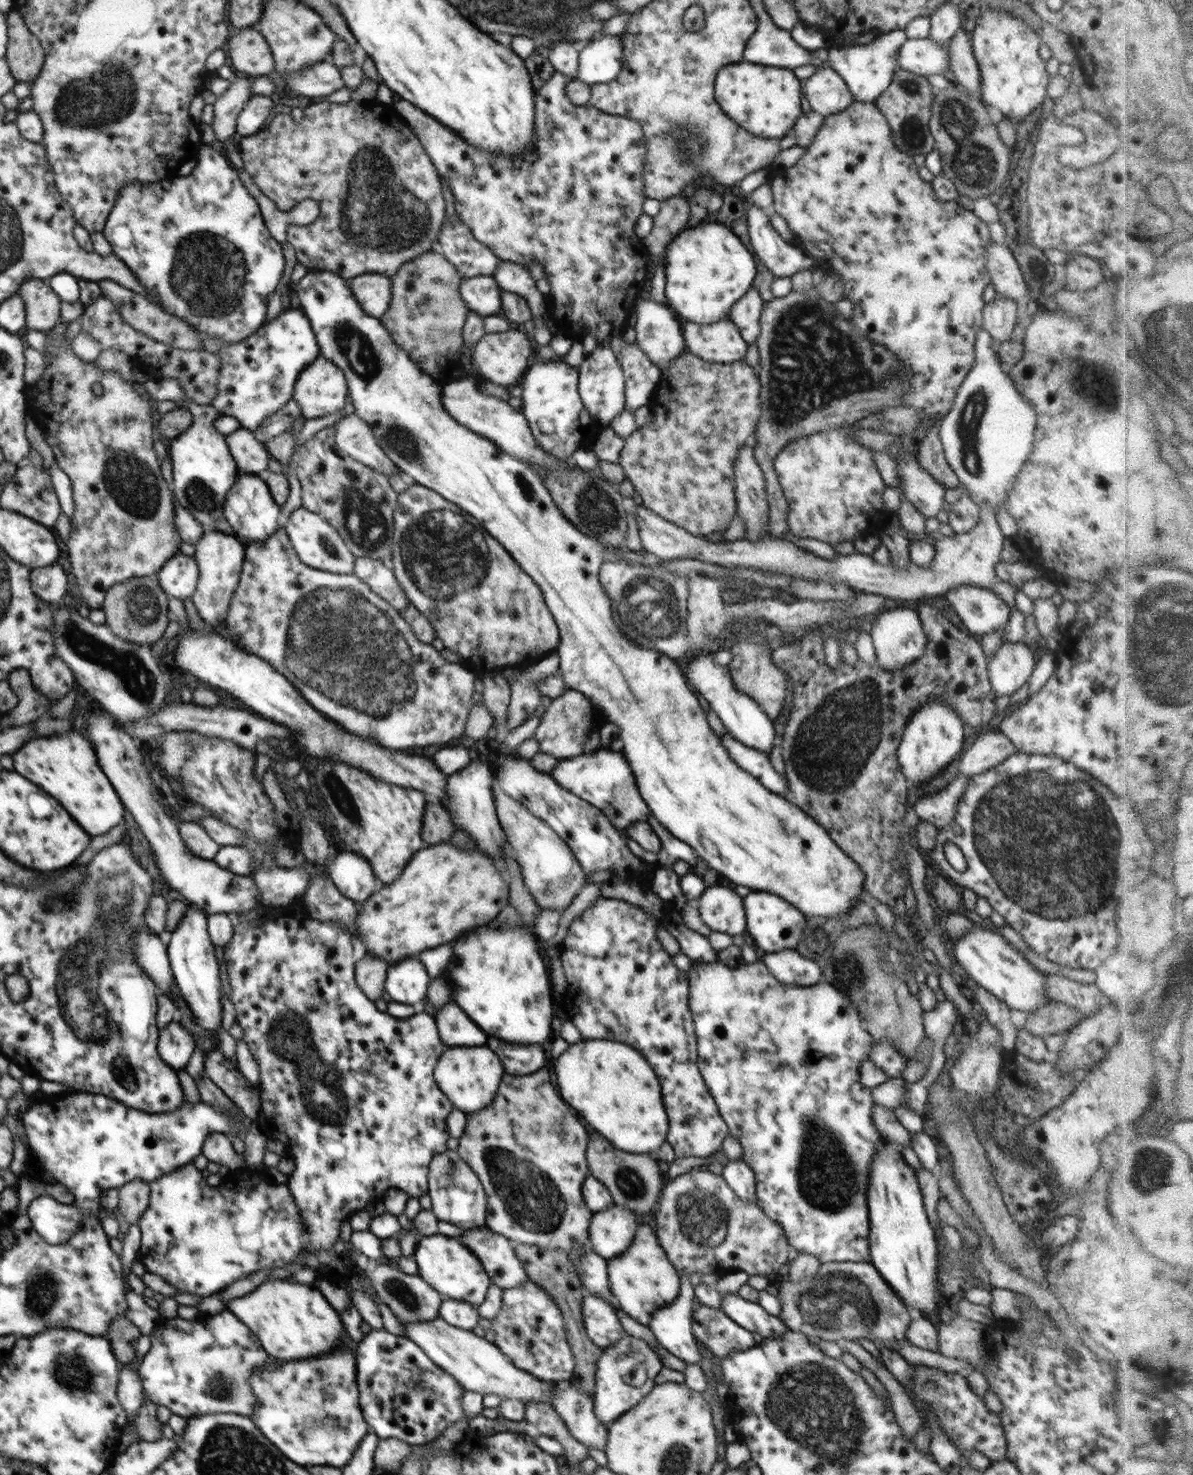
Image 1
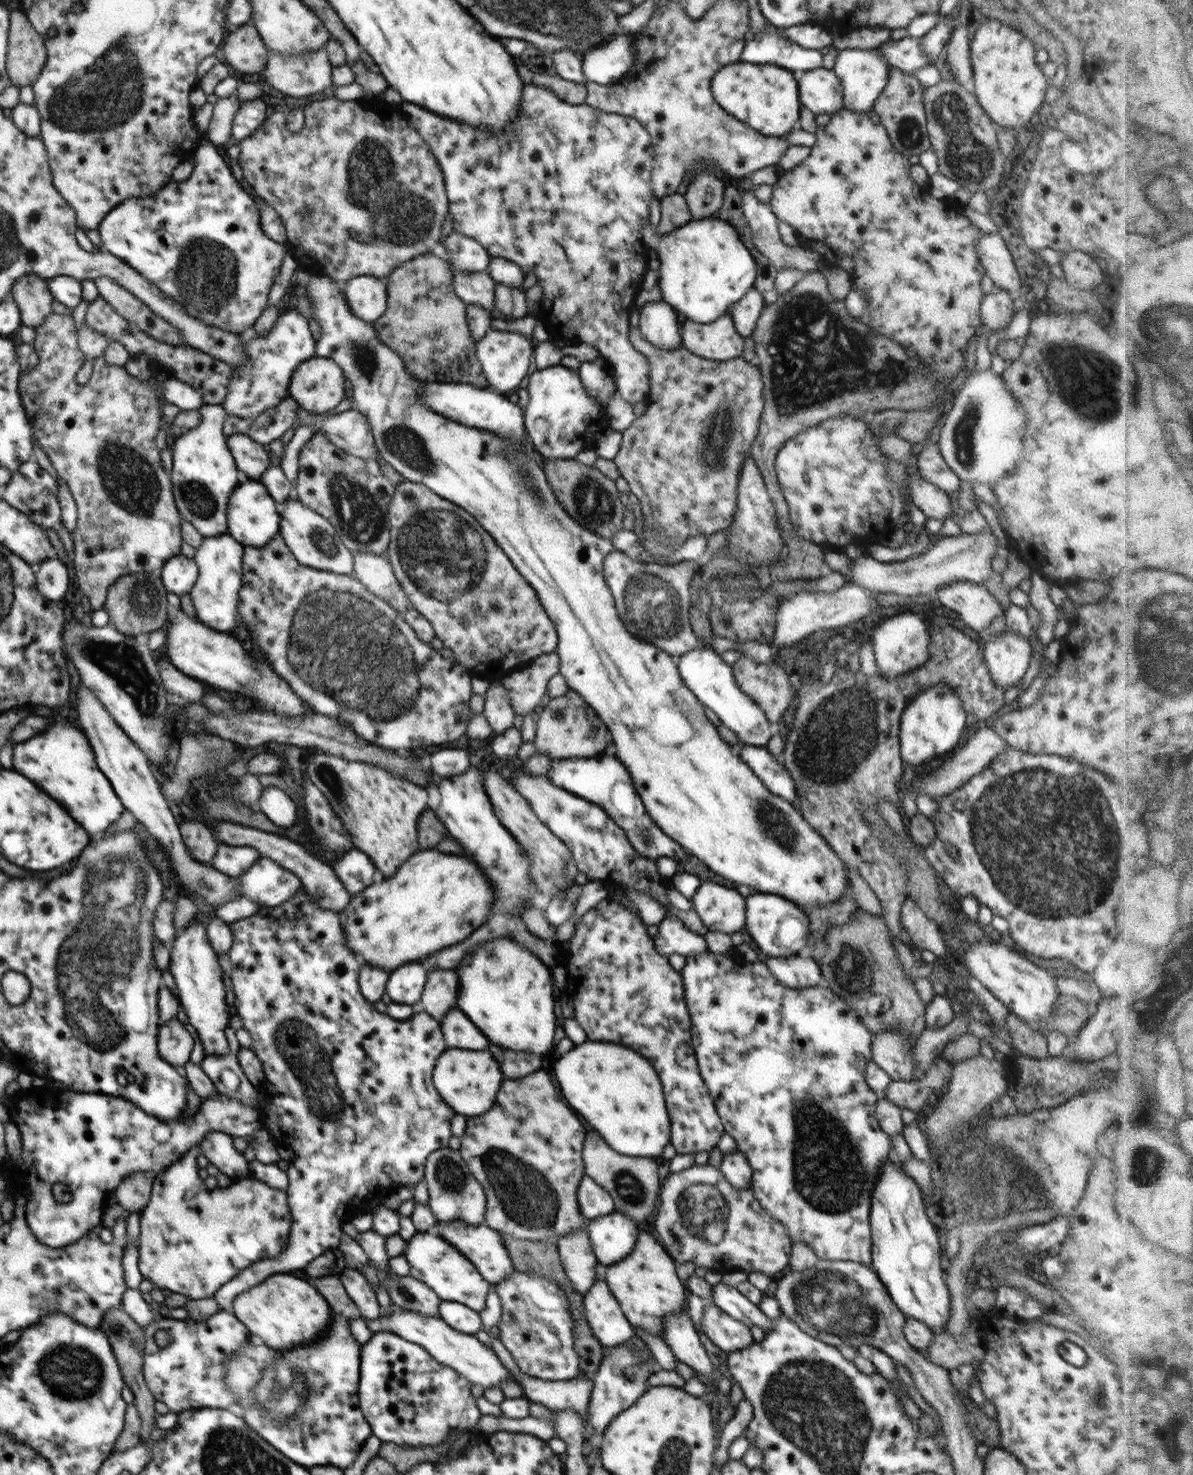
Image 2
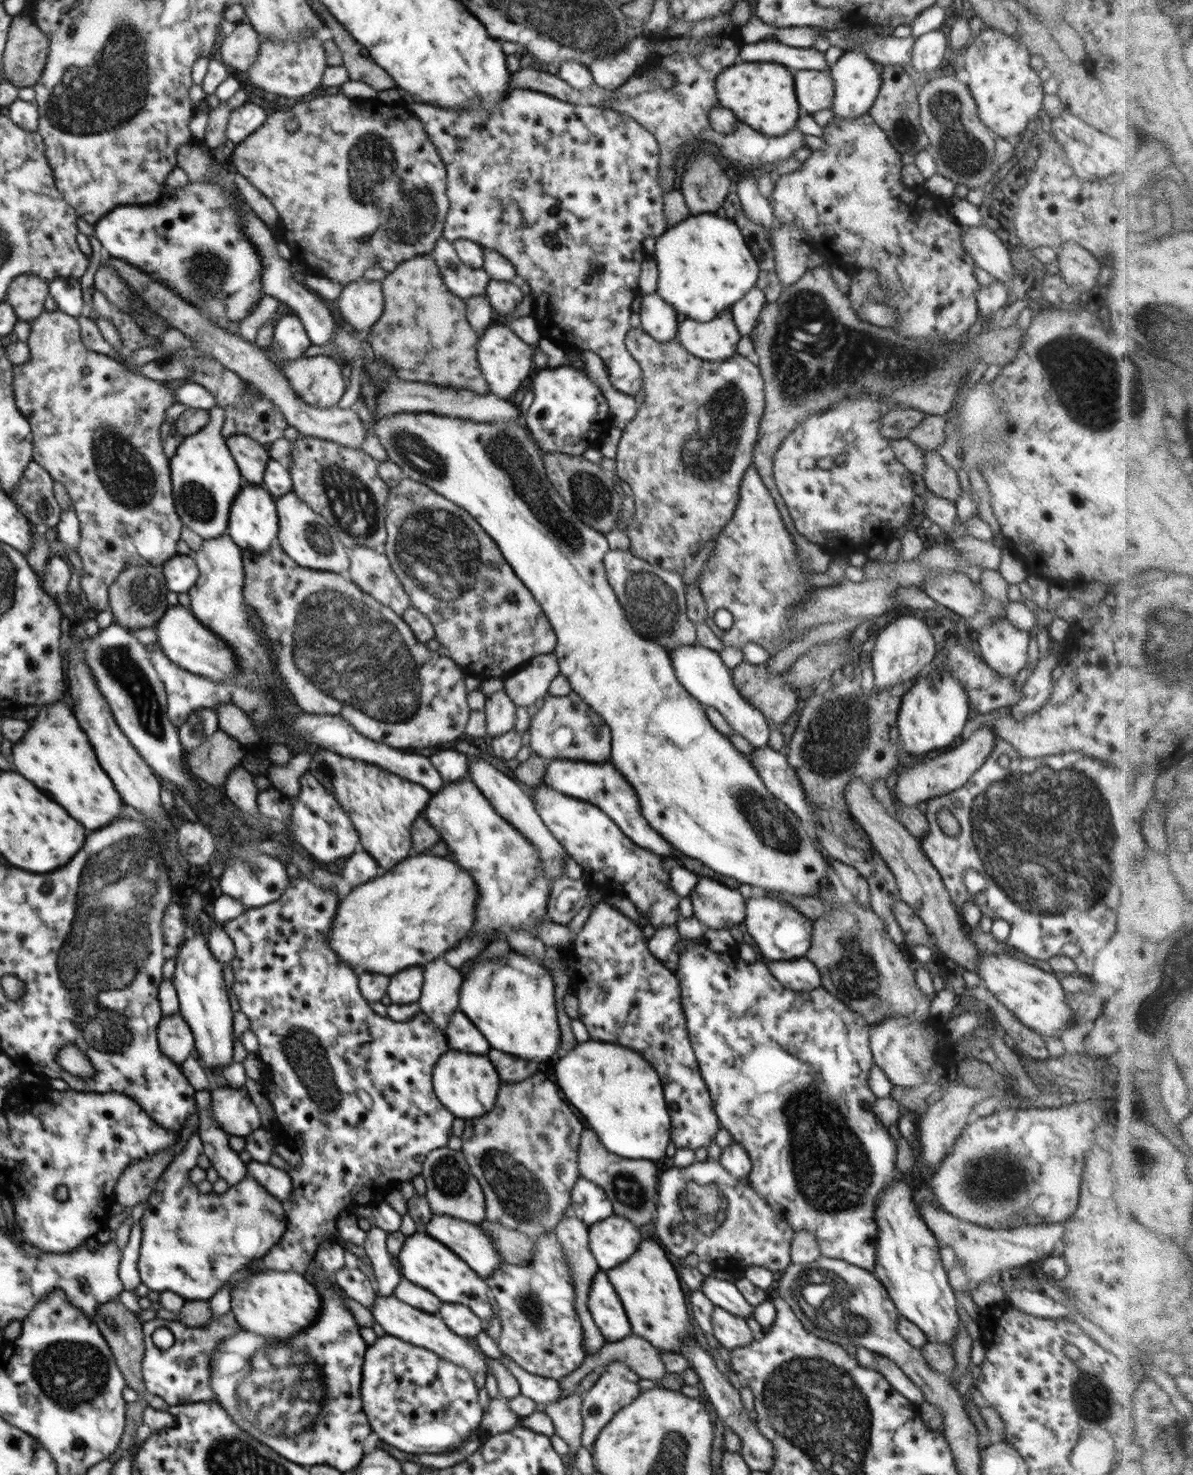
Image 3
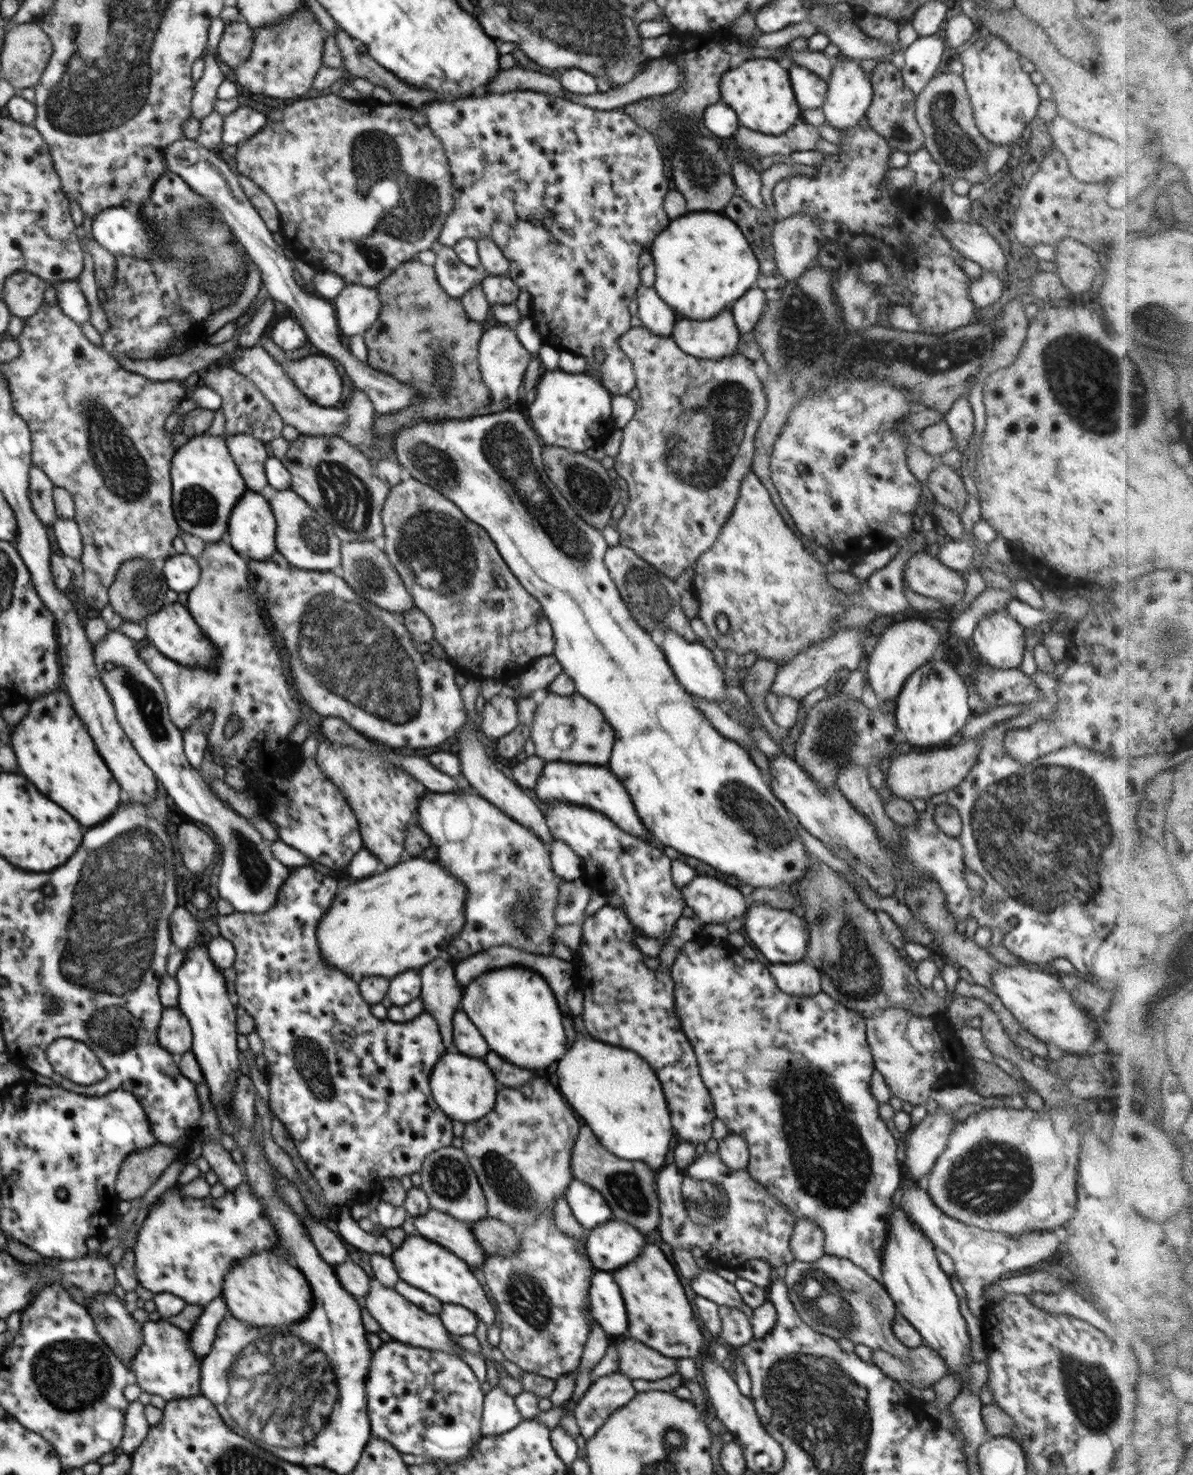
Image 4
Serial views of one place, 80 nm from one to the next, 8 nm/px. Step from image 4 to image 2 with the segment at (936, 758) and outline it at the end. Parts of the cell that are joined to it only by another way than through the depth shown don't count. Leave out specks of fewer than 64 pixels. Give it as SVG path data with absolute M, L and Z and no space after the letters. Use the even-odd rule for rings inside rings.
M982 724L974 726L971 729L970 739L962 748L954 750L953 756L950 756L948 760L944 760L940 764L940 768L926 774L926 777L920 783L912 784L909 787L904 800L901 802L903 817L910 819L910 817L914 817L917 814L916 800L918 800L920 794L926 794L926 796L934 798L950 795L952 791L957 790L965 782L968 782L969 778L980 774L987 766L990 766L992 761L996 760L1007 749L1007 745L1007 742L999 734L996 734L993 727L986 727Z

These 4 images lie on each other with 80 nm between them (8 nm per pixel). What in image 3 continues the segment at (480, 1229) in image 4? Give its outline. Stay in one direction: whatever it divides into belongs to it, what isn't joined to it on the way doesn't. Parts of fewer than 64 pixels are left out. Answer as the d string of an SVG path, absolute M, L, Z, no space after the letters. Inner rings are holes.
M485 1220L480 1226L492 1237L501 1258L506 1263L524 1266L533 1262L533 1250L537 1243L534 1238L489 1220Z

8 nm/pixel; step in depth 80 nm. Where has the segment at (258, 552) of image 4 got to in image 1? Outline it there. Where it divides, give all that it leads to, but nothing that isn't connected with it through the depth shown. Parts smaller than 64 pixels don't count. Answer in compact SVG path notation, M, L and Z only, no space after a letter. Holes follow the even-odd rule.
M246 474L238 476L235 485L228 491L223 504L223 517L235 533L248 543L266 540L282 524L282 506L273 498L263 476Z

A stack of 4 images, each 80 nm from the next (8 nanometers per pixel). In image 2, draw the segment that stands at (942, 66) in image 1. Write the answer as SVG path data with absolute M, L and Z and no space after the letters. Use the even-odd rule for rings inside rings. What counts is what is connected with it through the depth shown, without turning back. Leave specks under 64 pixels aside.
M907 36L902 40L889 40L880 45L881 53L889 62L890 66L914 74L920 68L931 64L929 56L922 48L921 40Z

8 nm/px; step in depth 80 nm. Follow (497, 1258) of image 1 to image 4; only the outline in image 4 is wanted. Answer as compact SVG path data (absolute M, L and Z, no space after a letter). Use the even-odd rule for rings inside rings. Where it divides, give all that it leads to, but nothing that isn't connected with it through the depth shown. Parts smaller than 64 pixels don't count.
M429 1209L424 1216L414 1216L413 1223L418 1235L452 1251L468 1267L482 1268L489 1259L489 1255L475 1237L470 1222L457 1221L449 1214Z

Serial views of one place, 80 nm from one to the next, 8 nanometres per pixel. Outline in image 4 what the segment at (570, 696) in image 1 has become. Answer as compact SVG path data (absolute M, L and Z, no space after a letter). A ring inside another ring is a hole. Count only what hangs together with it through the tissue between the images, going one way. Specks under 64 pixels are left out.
M549 691L534 712L530 740L534 743L535 755L546 762L564 761L606 766L613 751L615 734L601 710L581 694L574 692L559 695ZM570 736L574 736L574 740L568 744Z

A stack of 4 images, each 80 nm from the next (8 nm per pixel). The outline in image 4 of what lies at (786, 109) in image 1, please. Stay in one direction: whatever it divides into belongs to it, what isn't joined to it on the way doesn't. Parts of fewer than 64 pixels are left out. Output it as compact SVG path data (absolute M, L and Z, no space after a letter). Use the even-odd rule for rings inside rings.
M748 60L738 68L728 70L720 80L720 94L738 114L742 126L765 135L784 134L801 119L801 108L794 98L788 72L776 60Z

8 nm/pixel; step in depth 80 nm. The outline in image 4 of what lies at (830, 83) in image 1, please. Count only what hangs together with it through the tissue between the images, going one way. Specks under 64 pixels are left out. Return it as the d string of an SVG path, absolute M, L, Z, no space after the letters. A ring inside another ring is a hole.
M794 63L790 66L790 80L801 111L808 111L808 108L821 108L826 100L827 80Z

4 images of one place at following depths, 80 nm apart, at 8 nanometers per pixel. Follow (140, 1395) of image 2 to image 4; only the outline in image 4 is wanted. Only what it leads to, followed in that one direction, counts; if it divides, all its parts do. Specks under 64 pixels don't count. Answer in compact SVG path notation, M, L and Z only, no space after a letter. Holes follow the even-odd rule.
M116 1294L96 1295L86 1310L95 1324L98 1335L130 1370L131 1360L142 1346L141 1325L131 1314L131 1307L122 1303Z

